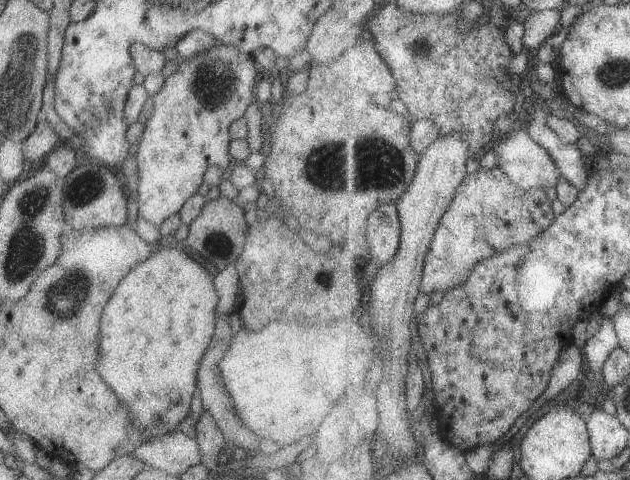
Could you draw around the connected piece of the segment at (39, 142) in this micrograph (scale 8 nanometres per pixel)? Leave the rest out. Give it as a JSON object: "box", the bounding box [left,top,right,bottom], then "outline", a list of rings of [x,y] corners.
{"box":[20,111,61,163],"outline":[[[40,111],[36,116],[34,131],[25,140],[20,142],[22,158],[32,163],[34,160],[49,154],[54,146],[61,143],[54,128],[45,120],[44,112]]]}

